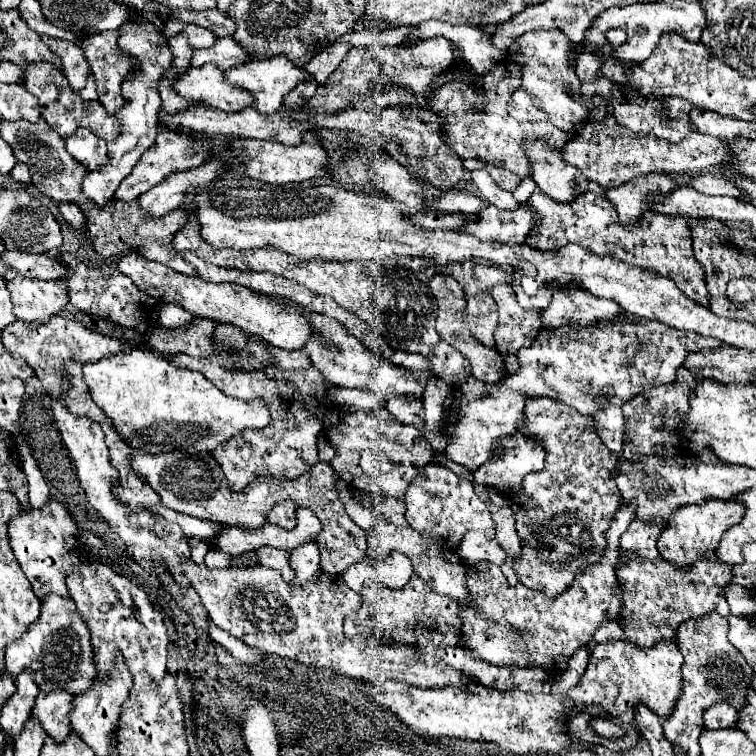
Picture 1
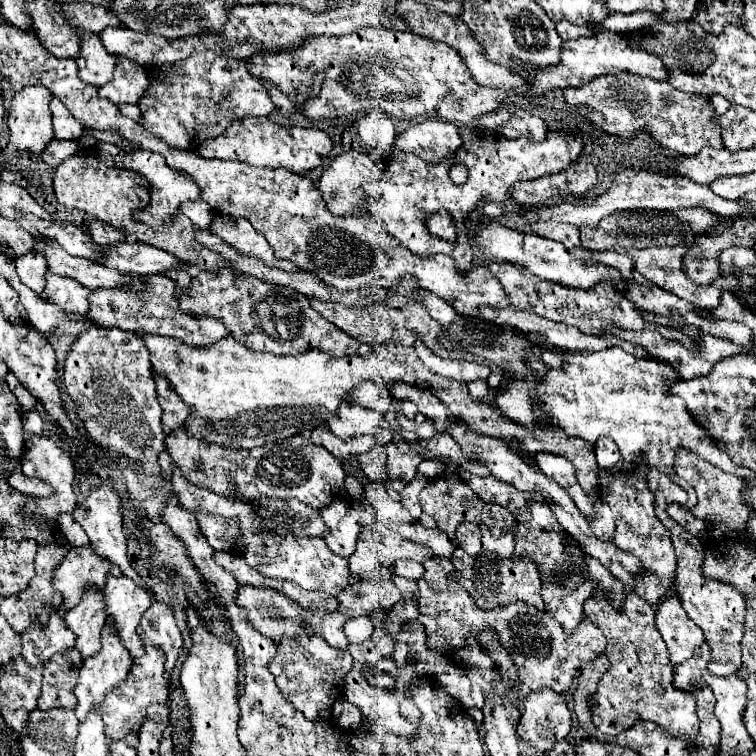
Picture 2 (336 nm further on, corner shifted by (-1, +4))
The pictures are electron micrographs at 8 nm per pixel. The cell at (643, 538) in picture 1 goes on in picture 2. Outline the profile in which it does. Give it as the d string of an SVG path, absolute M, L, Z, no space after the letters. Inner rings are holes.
M596 589L584 603L584 615L604 633L608 641L606 657L610 659L610 669L602 675L598 691L592 697L592 721L606 735L618 735L636 719L644 719L660 725L674 737L692 739L698 733L696 698L692 693L672 685L674 667L668 659L668 647L656 629L654 609L646 603L648 601L628 591L624 605L616 609L608 597L600 593L600 589Z

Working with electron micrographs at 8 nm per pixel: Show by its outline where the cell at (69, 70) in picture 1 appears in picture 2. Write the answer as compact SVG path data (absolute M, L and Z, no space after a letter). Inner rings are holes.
M118 57L112 81L100 87L98 93L100 97L116 101L118 105L118 103L138 103L138 99L144 95L146 89L148 89L146 71L134 61L128 61L126 57Z

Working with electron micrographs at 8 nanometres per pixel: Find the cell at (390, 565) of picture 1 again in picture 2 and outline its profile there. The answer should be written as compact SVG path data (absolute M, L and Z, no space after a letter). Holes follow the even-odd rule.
M394 561L392 573L412 579L412 581L418 581L424 575L424 565L416 563L416 561Z

